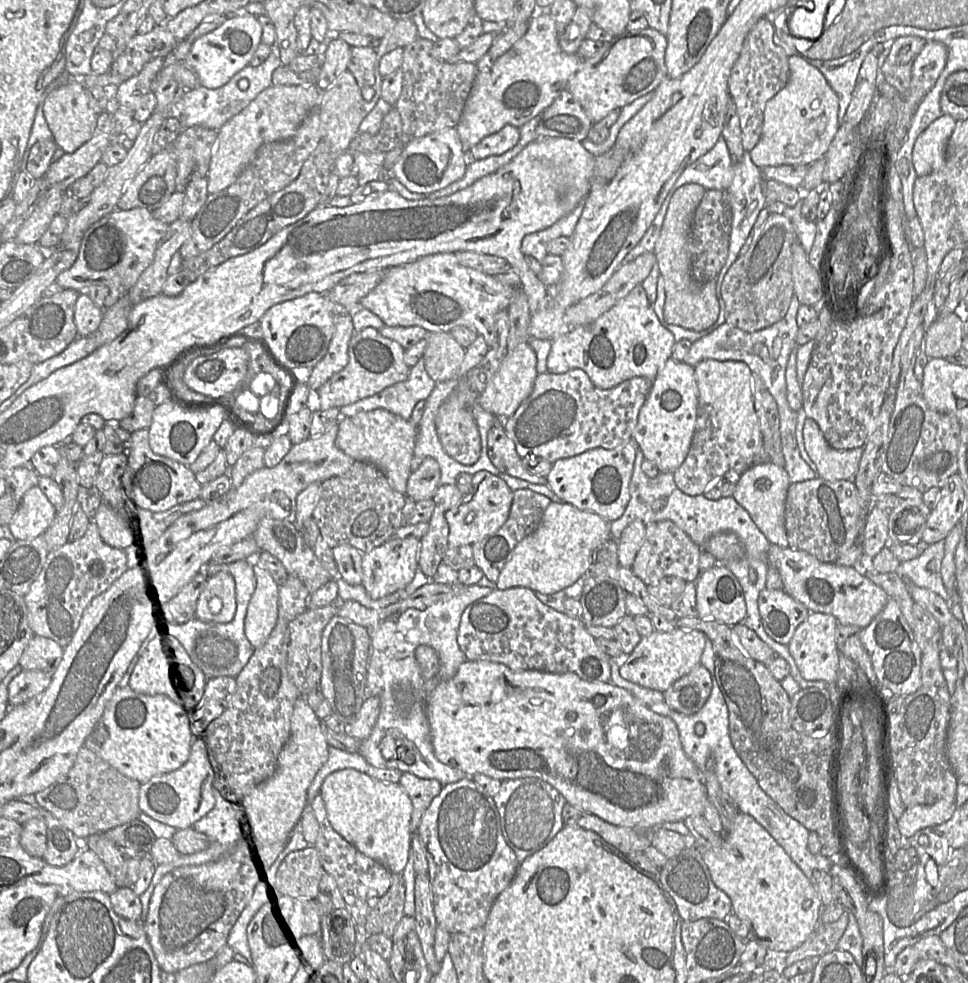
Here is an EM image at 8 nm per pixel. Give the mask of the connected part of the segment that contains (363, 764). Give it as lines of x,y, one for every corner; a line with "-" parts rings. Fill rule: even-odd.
330,746
326,763
317,772
307,790
307,802
311,803
320,793
322,784
328,775
335,771
348,768
364,773
368,768
373,769
373,766
359,752
348,753

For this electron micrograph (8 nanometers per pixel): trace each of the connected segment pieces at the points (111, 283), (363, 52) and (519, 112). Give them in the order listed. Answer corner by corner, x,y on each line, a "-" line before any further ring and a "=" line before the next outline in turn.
146,208
115,209
85,231
75,262
70,268
63,270
55,282
62,289
72,289
78,292
89,286
104,285
108,288
108,293
104,299
102,310
109,308
121,296
128,293
129,289
134,286
141,274
152,263
158,244
167,233
168,226
169,224
155,218
152,211
=
352,47
351,59
348,71
355,77
361,95
364,100
370,100
375,94
374,84
376,81
375,62
377,57
376,48
=
548,9
538,10
530,19
524,36
501,55
488,71
477,74
456,126
464,150
467,152
483,138
506,125
520,128
539,116
567,88
582,62
583,58
578,54
568,54
560,47
556,24

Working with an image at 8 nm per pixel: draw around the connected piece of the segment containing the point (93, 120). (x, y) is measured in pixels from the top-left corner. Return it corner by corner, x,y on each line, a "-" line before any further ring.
74,79
54,89
47,96
43,114
57,148
65,153
76,151
92,137
98,118
98,114
89,105
88,90

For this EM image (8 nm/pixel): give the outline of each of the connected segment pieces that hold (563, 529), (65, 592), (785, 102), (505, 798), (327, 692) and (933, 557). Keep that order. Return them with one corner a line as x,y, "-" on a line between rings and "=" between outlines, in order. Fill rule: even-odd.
550,501
536,529
510,554
496,582
496,590
524,587
546,595
565,590
587,574
593,552
610,538
610,522
600,515
565,502
=
90,520
87,531
78,540
48,552
45,564
24,596
28,622
34,635
52,639
63,649
70,643
76,632
84,609
90,601
107,590
127,570
125,551
108,546
101,538
98,527
=
800,55
788,57
789,78
786,85
766,102
760,139
750,151
752,162
760,169
779,165
810,165
825,156
840,127
839,98
821,71
=
538,778
501,781
499,792
493,800
499,813
503,838
520,865
527,857
544,848
564,827
562,809
566,800
550,784
=
333,617
321,636
322,673
319,690
327,699
332,715
344,725
350,726
364,702
371,638
368,629
351,620
=
944,540
931,544
918,557
902,562
895,572
909,584
926,588
949,601
949,592
941,575
944,549

